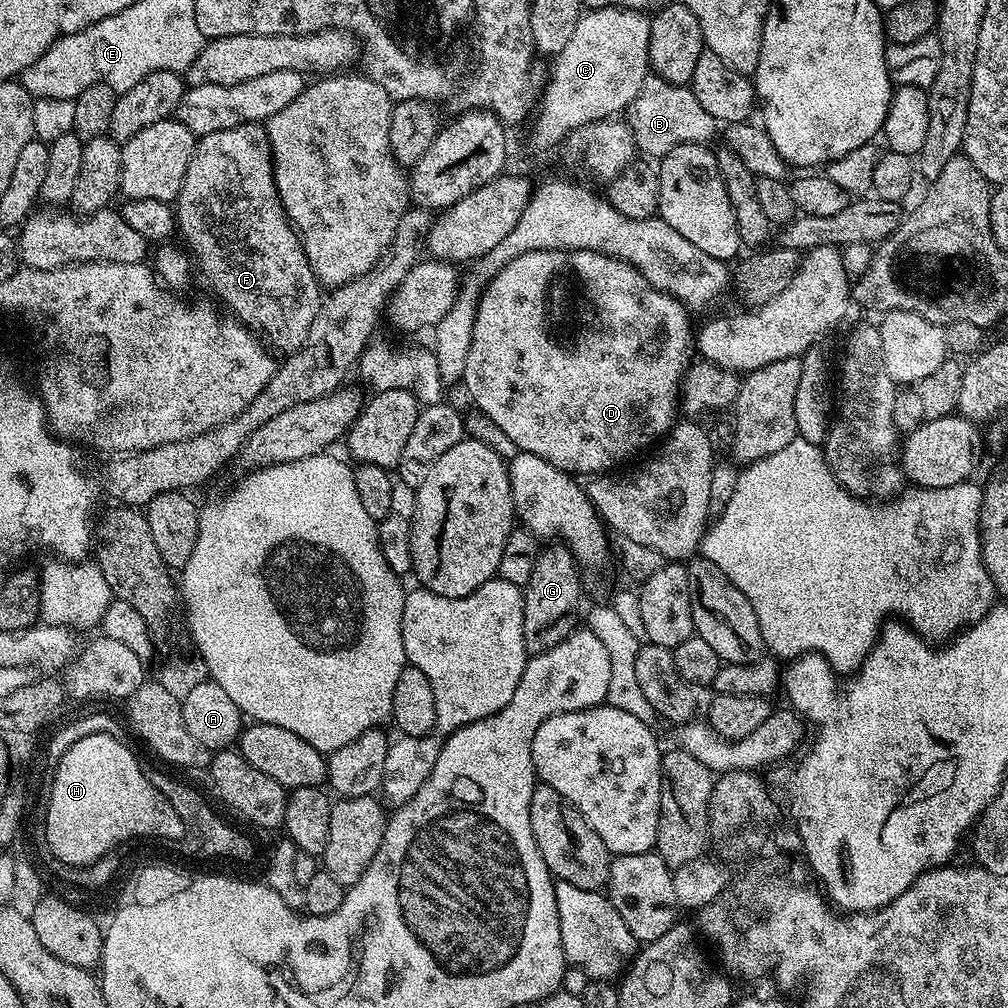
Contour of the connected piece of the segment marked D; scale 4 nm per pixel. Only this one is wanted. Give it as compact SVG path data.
M543 248L530 250L515 258L500 273L487 283L480 296L474 318L473 338L466 359L462 387L468 396L480 407L480 412L513 444L513 449L538 454L546 458L550 466L567 472L577 478L591 478L601 473L611 473L619 469L619 464L627 462L631 456L648 448L656 439L667 437L677 423L678 401L681 399L681 384L684 375L693 363L694 328L688 317L689 309L683 300L668 292L652 287L648 279L632 264L619 260L617 256L607 256L585 248Z

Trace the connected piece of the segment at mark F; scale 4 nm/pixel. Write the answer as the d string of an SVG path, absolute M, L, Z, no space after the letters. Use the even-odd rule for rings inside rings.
M263 123L243 124L199 137L196 150L188 159L186 178L175 198L174 211L176 226L179 235L184 235L187 251L224 299L223 307L244 327L263 337L277 353L291 354L300 349L320 309L322 285L312 273L300 235L284 213L274 182L267 127Z

